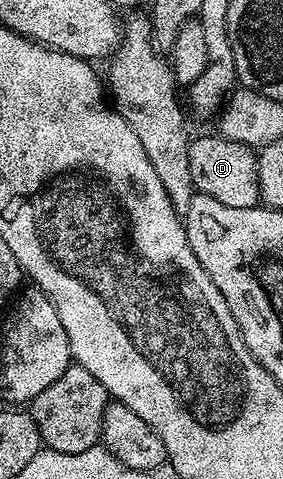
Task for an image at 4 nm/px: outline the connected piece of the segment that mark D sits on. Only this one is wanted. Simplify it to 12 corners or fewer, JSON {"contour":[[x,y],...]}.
{"contour":[[218,133],[192,138],[201,195],[260,206],[256,152]]}

